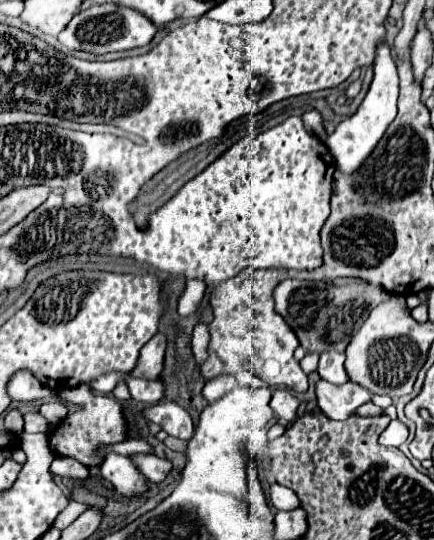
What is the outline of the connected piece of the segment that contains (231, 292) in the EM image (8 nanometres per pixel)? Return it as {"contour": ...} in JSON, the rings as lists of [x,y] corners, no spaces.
{"contour":[[[247,269],[241,275],[231,277],[215,287],[211,297],[214,319],[209,325],[209,361],[205,361],[201,367],[201,375],[207,381],[221,374],[234,375],[237,371],[251,371],[269,383],[269,387],[283,385],[295,391],[309,389],[307,375],[293,359],[293,351],[299,345],[297,337],[273,309],[273,289],[285,277],[287,271],[283,269]]]}

